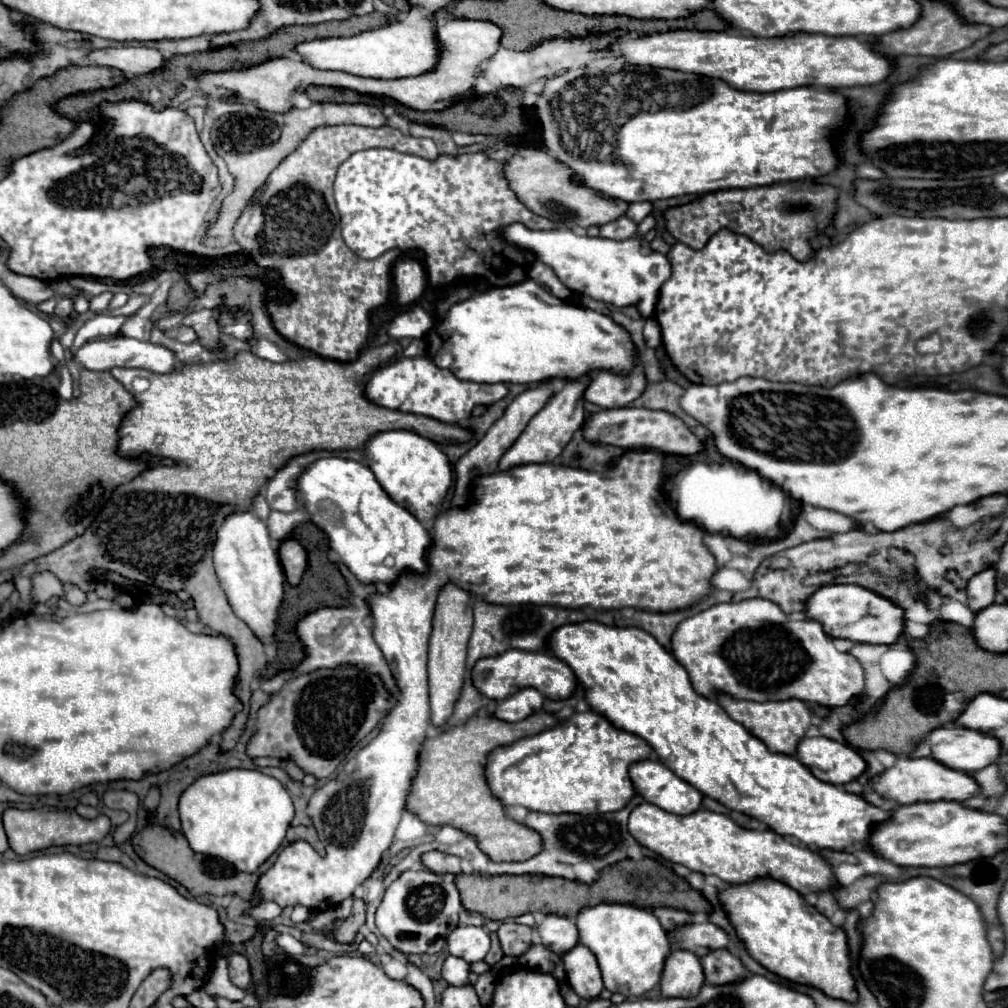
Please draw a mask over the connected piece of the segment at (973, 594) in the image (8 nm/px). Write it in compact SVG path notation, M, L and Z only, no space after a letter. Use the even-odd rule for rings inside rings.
M989 568L977 576L973 576L967 584L967 598L971 612L979 612L979 608L987 608L987 604L995 602L995 568Z

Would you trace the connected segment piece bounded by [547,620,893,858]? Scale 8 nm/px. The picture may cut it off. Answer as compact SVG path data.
M587 620L579 624L559 626L547 636L547 646L555 658L563 660L575 672L577 682L583 690L583 698L593 712L601 714L617 728L641 736L653 748L659 760L665 760L665 764L679 778L695 786L705 796L715 798L729 810L737 810L751 818L757 818L765 822L773 832L797 838L809 848L851 854L871 852L873 856L881 858L881 854L873 850L869 836L875 824L891 820L891 810L873 806L863 796L847 792L835 784L821 782L795 756L769 752L761 740L757 740L741 724L731 720L717 700L699 696L689 682L687 670L645 630L633 626L605 626L601 622Z

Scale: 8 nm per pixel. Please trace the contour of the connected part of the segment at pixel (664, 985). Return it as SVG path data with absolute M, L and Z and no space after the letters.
M673 950L661 976L661 994L667 998L691 998L705 984L701 958L687 950Z

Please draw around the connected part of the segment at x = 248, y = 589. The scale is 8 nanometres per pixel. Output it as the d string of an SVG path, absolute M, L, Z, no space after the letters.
M253 512L227 516L223 526L217 530L213 564L233 612L253 630L253 634L263 644L275 644L277 612L285 596L285 576L279 564L279 554L271 546L265 522L259 520Z

